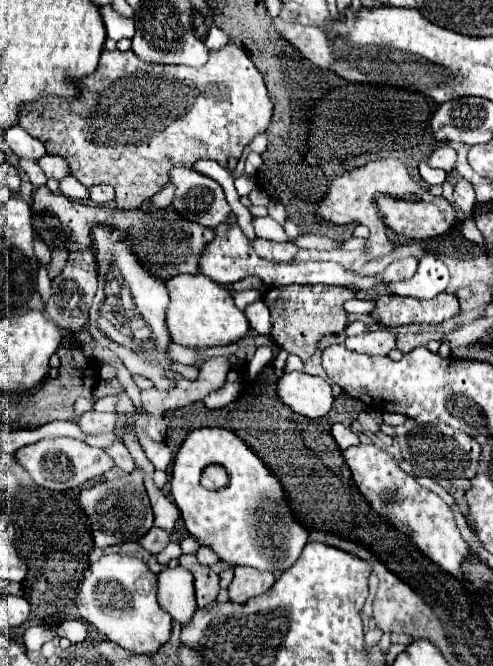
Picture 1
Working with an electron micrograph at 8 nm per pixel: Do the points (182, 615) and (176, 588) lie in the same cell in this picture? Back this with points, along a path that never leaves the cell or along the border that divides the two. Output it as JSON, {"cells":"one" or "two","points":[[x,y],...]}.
{"cells":"one","points":[[177,602]]}

